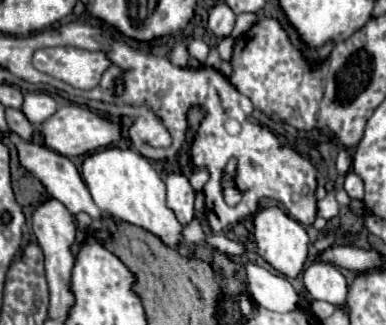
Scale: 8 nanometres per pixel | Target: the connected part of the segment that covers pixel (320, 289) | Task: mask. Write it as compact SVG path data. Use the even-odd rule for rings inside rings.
M313 263L303 271L303 285L311 299L327 301L333 305L345 303L347 281L341 271L333 265Z

